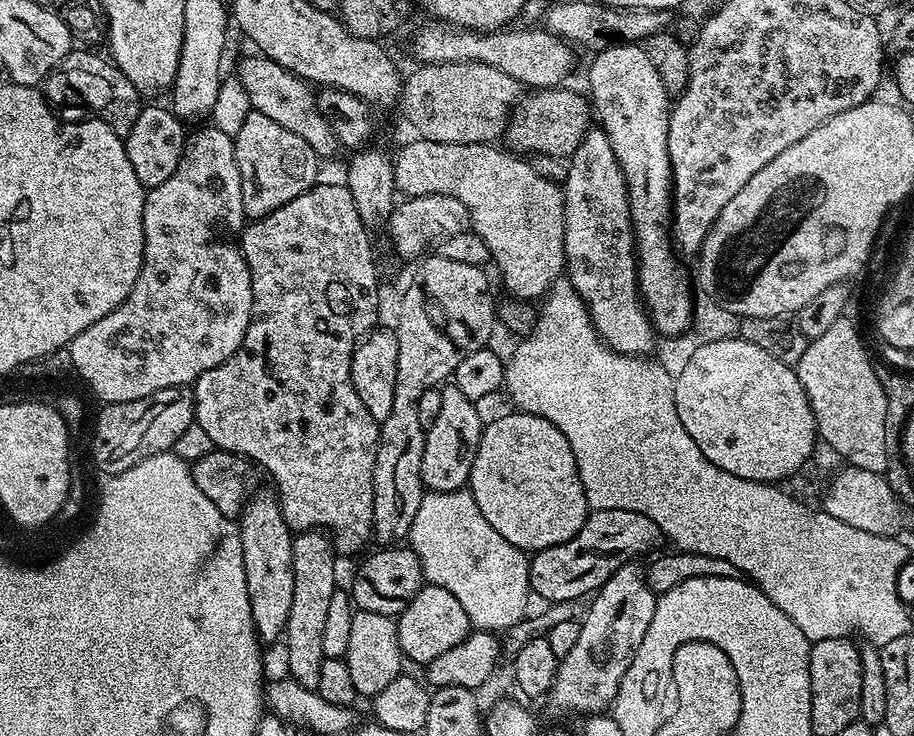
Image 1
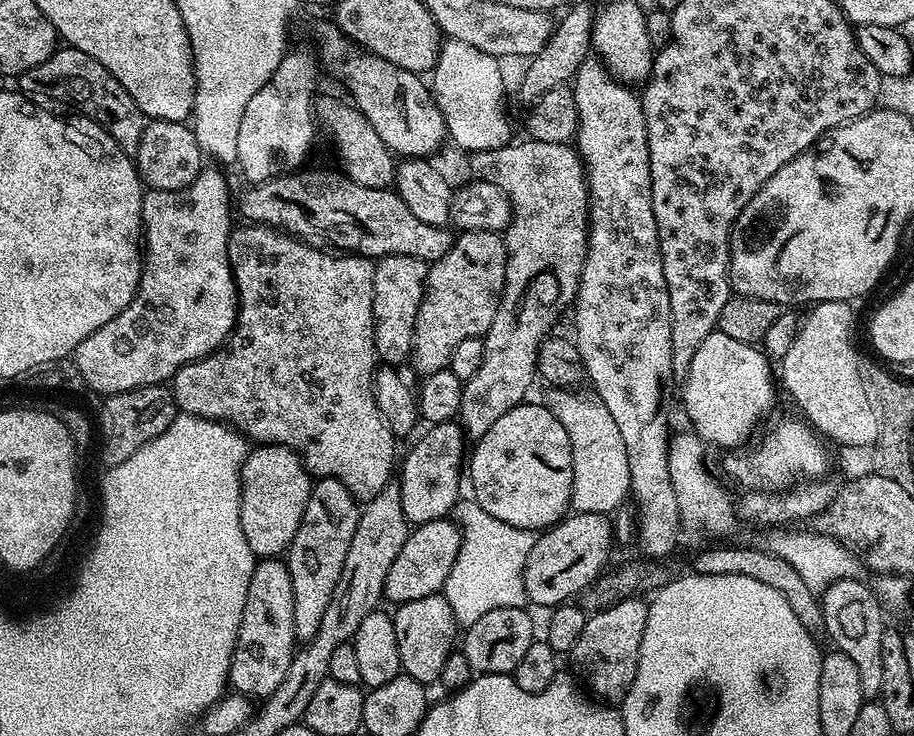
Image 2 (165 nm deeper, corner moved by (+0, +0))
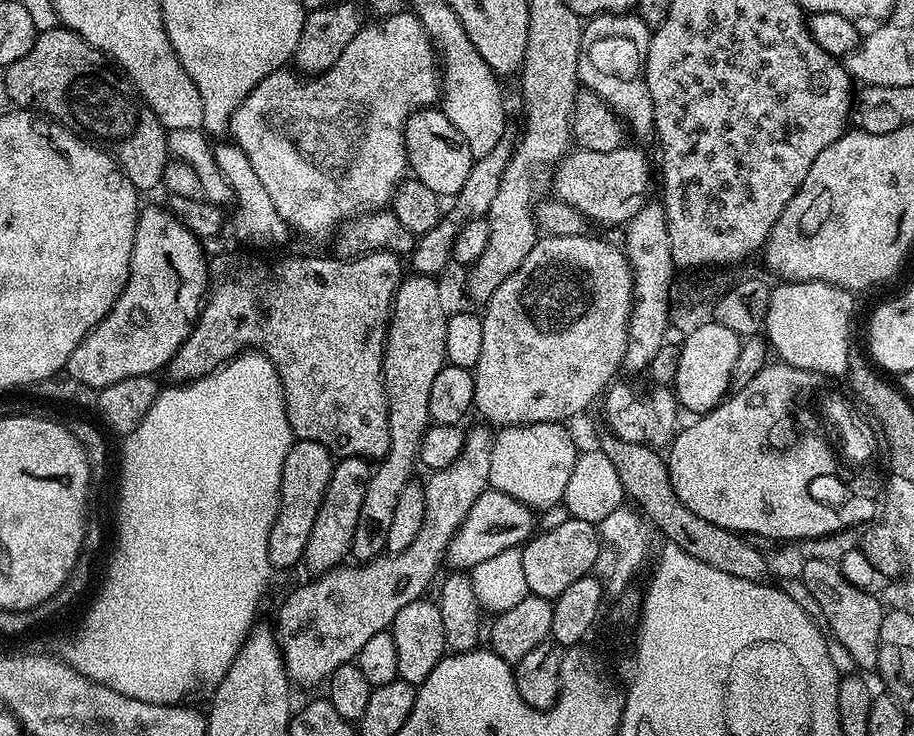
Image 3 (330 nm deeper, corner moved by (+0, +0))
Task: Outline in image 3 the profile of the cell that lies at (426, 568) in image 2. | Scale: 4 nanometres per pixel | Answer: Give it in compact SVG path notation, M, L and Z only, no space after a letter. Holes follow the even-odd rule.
M489 487L478 498L478 502L470 506L470 514L466 514L462 526L454 534L446 553L447 567L450 566L452 570L471 570L478 566L478 562L486 562L486 558L502 554L502 550L520 548L532 539L537 524L533 509L510 498L510 494L502 494L498 489Z

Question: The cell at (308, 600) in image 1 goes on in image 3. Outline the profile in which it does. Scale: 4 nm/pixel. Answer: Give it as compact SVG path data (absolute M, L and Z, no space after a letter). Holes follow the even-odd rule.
M346 456L333 463L330 482L326 486L318 518L314 518L314 530L310 530L310 542L306 542L302 561L303 567L308 567L312 574L333 571L343 565L351 553L358 510L362 510L362 498L366 498L366 482L372 477L372 469L373 465L362 456Z

